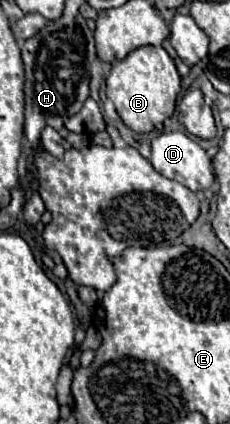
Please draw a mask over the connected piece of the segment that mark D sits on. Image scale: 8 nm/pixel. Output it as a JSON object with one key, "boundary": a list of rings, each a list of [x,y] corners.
{"boundary":[[[180,131],[162,133],[156,139],[152,139],[150,163],[154,165],[154,169],[158,173],[162,173],[168,179],[174,179],[174,181],[182,183],[190,191],[200,191],[200,189],[206,191],[214,183],[214,169],[212,169],[210,157],[206,155],[206,151],[194,139],[190,139],[188,135],[184,135]]]}

